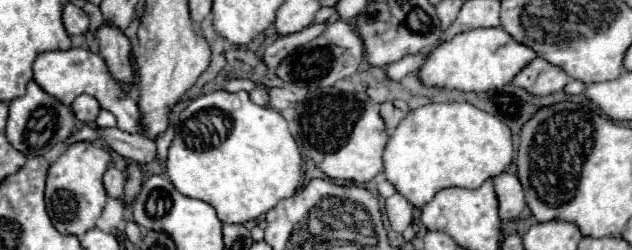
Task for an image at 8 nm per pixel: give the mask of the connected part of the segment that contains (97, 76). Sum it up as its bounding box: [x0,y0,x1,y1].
[34,48,144,134]

